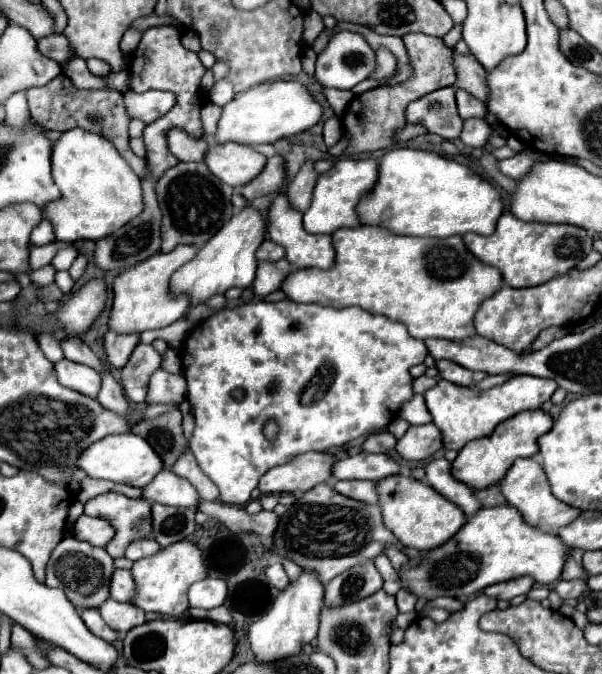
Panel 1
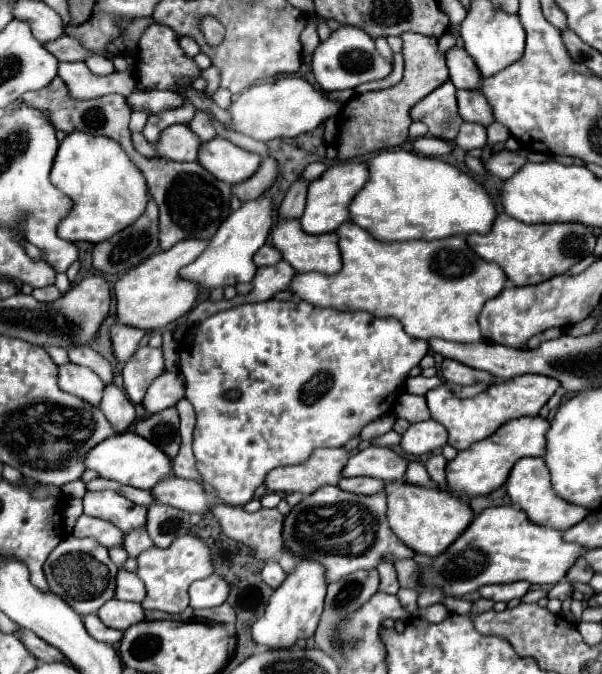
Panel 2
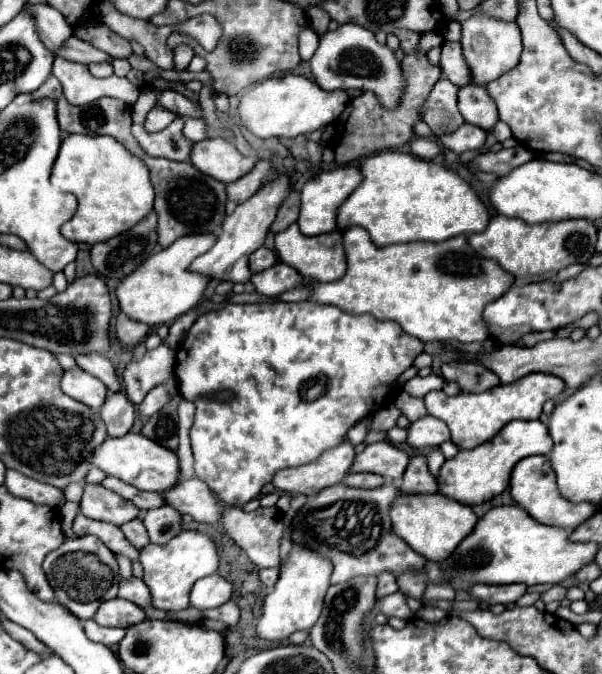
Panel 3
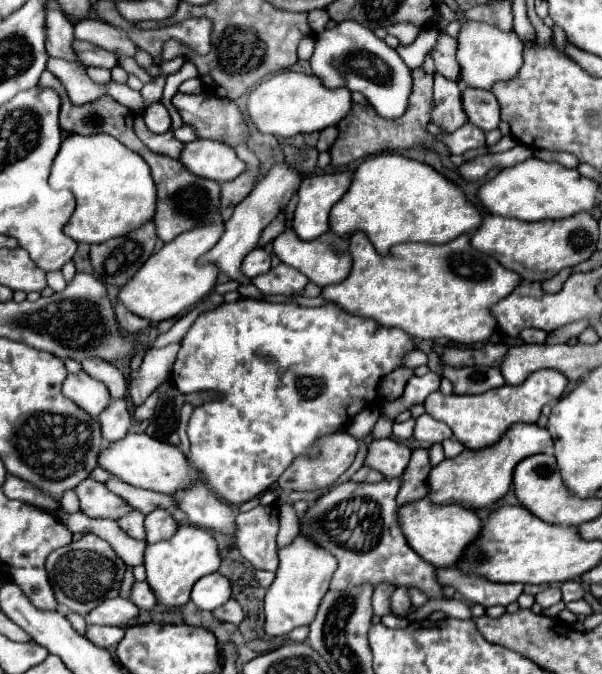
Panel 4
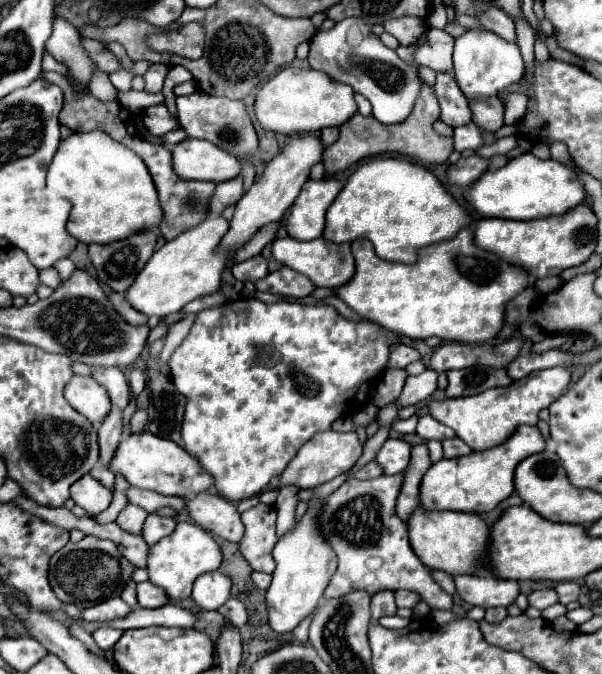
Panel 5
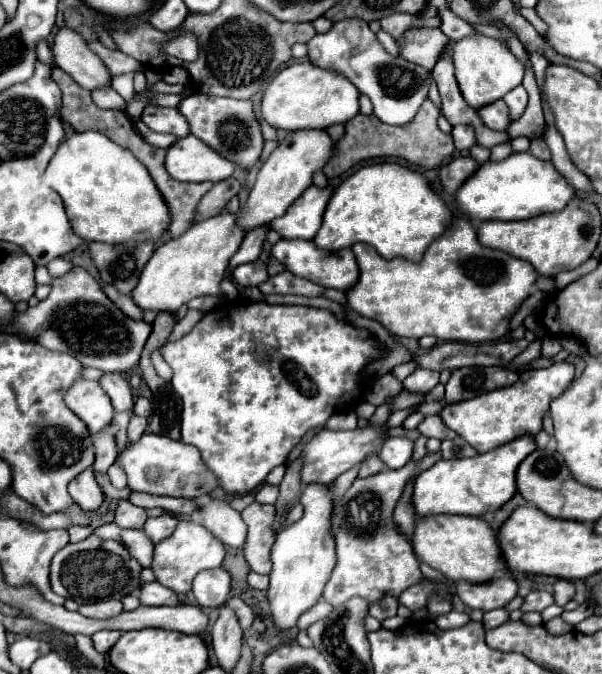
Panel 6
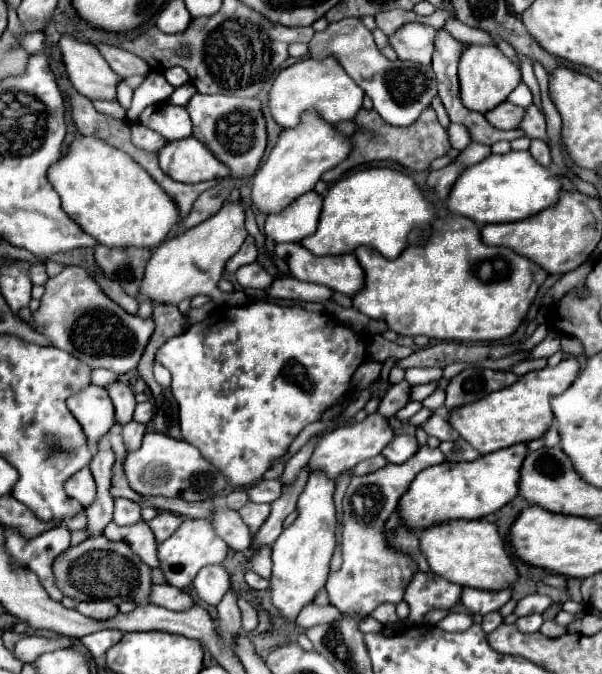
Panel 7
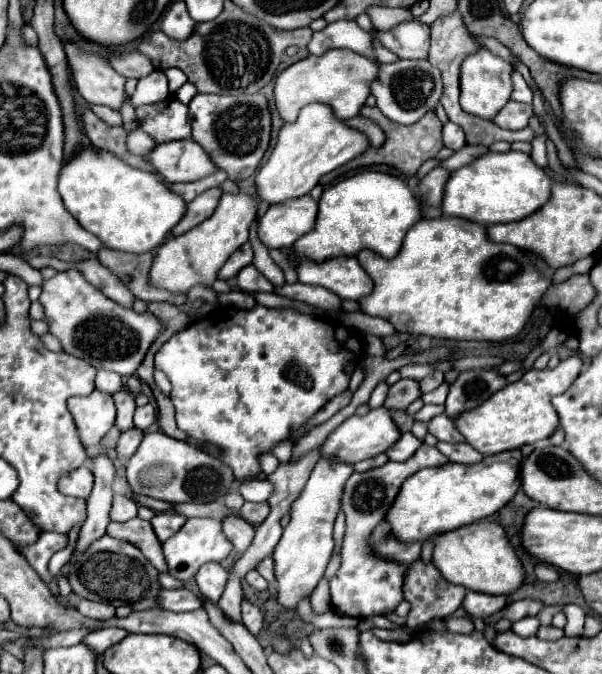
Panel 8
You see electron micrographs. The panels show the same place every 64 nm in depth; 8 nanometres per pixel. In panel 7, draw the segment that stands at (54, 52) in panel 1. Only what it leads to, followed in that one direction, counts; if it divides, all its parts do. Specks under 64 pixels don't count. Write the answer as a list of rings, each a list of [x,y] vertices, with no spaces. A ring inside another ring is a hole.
[[[98,44],[96,48],[104,56],[104,60],[110,64],[110,68],[122,78],[128,78],[134,74],[148,76],[148,72],[150,72],[150,66],[142,58],[138,58],[126,50],[120,50],[120,48],[108,46],[108,44]]]

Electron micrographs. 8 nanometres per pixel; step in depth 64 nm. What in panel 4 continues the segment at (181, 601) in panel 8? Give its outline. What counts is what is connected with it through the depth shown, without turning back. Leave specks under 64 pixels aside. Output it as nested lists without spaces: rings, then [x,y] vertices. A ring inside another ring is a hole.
[[[134,582],[132,590],[130,590],[130,600],[140,610],[150,610],[152,606],[156,606],[156,596],[154,596],[152,588],[148,586],[148,582]]]

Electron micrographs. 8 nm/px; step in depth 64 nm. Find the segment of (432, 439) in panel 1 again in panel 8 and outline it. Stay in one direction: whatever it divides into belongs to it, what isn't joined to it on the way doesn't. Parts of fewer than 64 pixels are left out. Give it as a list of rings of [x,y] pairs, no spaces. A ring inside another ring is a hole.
[[[440,414],[428,422],[428,432],[444,442],[464,442],[464,436],[456,430],[454,422],[446,414]]]

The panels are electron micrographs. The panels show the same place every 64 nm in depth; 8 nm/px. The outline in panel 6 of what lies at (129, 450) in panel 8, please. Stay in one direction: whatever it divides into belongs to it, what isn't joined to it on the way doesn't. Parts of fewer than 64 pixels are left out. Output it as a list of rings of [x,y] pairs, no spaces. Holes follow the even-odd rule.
[[[132,416],[130,426],[128,426],[128,438],[130,438],[130,442],[136,442],[144,434],[146,426],[148,426],[148,422],[146,422],[144,416]]]

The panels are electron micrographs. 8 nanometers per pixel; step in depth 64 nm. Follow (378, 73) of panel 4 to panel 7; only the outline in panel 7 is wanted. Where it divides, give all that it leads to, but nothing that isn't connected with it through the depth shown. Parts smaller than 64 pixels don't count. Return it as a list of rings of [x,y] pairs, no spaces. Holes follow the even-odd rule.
[[[344,18],[340,22],[332,22],[324,32],[314,34],[308,48],[310,56],[316,60],[324,60],[328,56],[336,58],[346,74],[372,98],[374,110],[392,126],[410,126],[438,92],[436,76],[430,66],[404,60],[392,62],[382,56],[372,38],[372,32],[362,24],[360,18]]]

